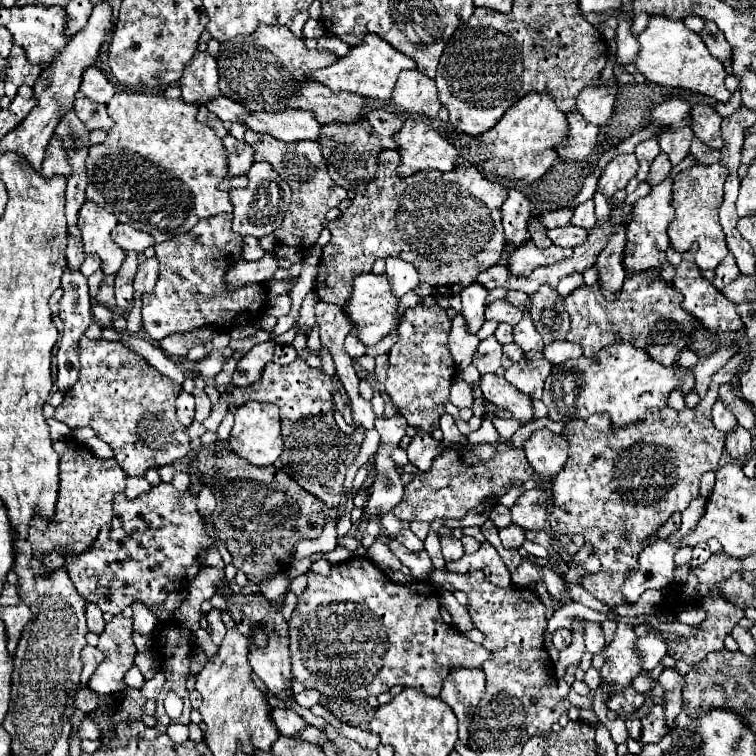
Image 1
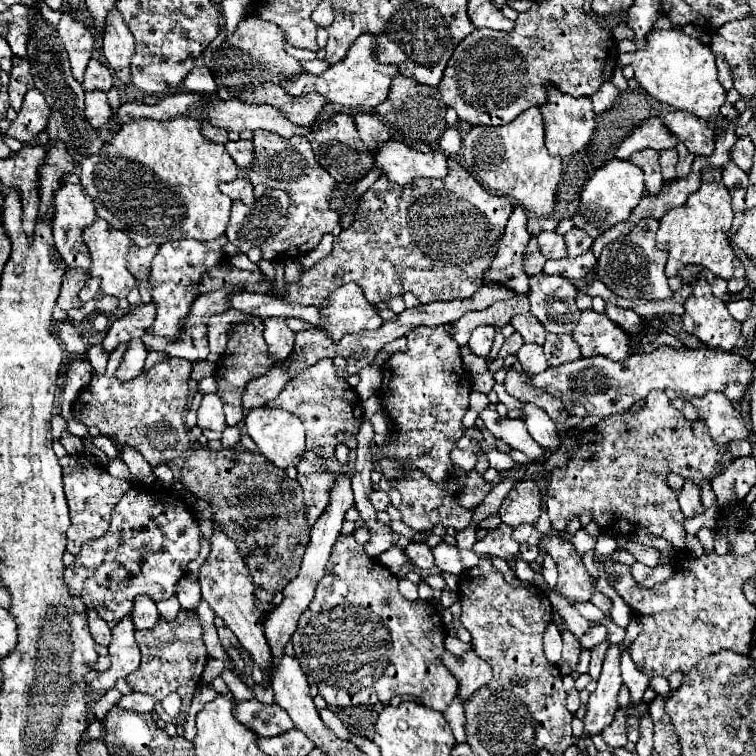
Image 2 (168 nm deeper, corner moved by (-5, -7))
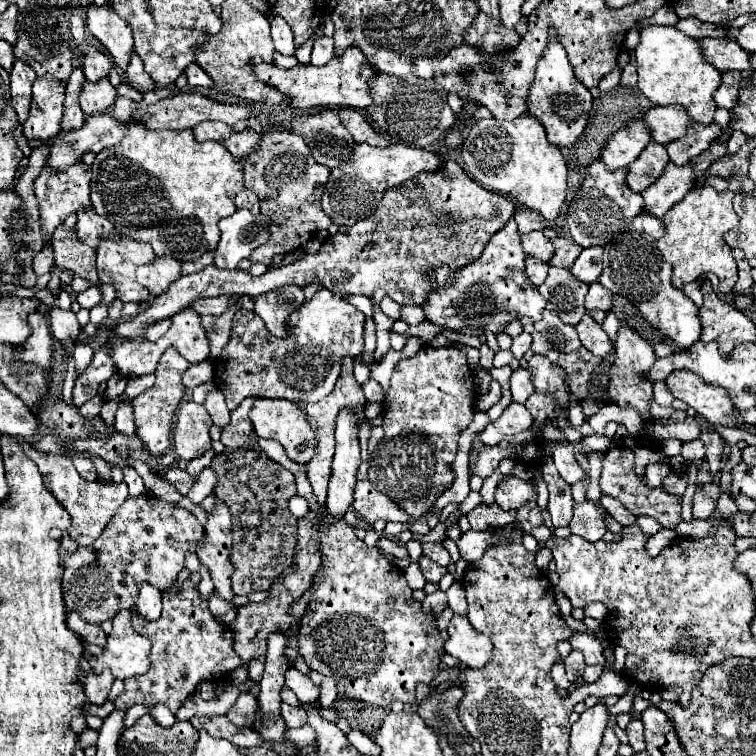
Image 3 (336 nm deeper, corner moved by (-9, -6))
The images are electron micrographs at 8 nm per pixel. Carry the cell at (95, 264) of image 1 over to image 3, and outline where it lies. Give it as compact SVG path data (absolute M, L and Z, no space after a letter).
M90 286L88 290L82 292L82 308L86 308L86 310L98 306L100 300L102 300L102 292L98 286Z

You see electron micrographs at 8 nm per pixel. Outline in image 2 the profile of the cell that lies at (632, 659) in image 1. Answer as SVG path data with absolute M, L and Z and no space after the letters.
M610 645L606 653L606 661L598 679L596 691L588 699L588 715L584 717L584 735L594 737L602 733L610 721L614 719L614 713L618 709L616 697L618 689L622 685L620 677L620 645Z

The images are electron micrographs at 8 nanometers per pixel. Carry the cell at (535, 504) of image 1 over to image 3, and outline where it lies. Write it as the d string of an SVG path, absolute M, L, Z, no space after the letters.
M510 476L500 482L500 486L496 490L496 504L502 510L518 510L530 502L532 490L534 488L530 482L524 482L516 476Z

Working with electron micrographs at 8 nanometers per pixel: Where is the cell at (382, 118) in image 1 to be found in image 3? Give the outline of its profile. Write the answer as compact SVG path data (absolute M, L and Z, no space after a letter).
M342 108L340 112L340 120L342 124L348 128L348 132L352 134L352 138L360 144L360 142L368 142L372 146L388 146L388 140L382 138L372 124L354 108Z

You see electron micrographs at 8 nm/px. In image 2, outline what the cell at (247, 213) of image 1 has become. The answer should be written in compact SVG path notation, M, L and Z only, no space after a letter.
M280 189L264 193L260 199L256 199L256 203L252 207L248 207L240 201L234 201L232 203L232 215L230 215L230 221L226 227L226 239L228 241L222 247L224 255L228 259L232 259L238 253L248 253L252 247L260 247L268 237L272 237L272 233L276 233L284 227L286 215L288 215L288 205L290 205L288 193L284 193Z

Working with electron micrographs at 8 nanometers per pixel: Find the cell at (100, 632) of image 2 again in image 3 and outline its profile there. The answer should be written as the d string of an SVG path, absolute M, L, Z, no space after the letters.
M68 612L68 628L72 628L78 636L82 636L88 644L98 644L104 648L108 642L108 634L100 628L100 624L90 624L86 622L78 612Z

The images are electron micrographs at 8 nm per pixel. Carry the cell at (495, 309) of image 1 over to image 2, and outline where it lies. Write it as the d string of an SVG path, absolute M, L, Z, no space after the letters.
M532 313L514 315L514 317L512 317L512 325L514 325L514 329L524 337L526 343L542 341L542 325L540 325L540 321L538 321Z

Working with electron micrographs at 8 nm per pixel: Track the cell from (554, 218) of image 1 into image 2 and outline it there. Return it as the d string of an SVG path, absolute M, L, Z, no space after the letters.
M530 217L528 219L528 233L540 235L542 231L554 231L556 225L558 225L558 221L550 219L550 217Z

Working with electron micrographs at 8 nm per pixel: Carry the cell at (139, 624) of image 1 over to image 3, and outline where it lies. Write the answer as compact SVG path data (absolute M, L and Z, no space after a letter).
M142 584L136 600L136 610L146 620L158 620L162 612L162 592L150 584Z

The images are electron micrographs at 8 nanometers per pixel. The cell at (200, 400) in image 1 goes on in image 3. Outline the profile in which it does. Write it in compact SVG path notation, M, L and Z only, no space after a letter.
M218 388L208 394L208 398L206 398L206 402L204 402L204 408L208 410L208 414L210 414L210 418L212 418L212 422L214 422L216 426L224 428L224 426L228 424L228 420L230 420L230 410L226 408L224 394L222 394Z

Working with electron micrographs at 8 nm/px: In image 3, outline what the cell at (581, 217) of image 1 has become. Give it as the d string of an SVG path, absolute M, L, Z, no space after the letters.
M556 238L554 246L556 246L556 252L554 252L550 264L560 266L560 268L570 268L574 264L576 256L582 252L580 244L576 244L570 238Z

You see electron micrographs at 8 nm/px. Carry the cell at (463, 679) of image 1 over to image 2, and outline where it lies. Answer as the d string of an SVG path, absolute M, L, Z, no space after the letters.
M446 651L442 655L442 661L452 671L452 675L460 681L458 695L462 697L462 701L468 699L476 689L480 689L492 679L492 667L476 651L468 651L460 657Z

